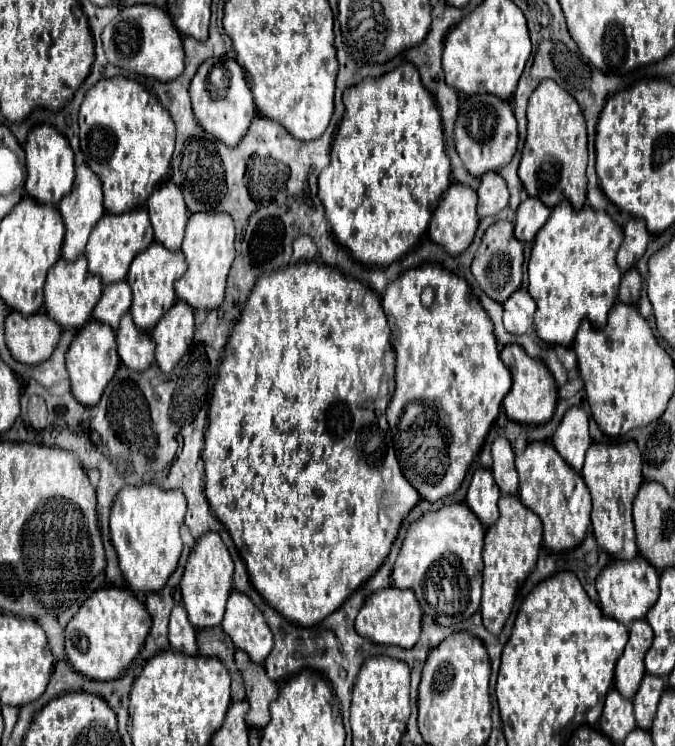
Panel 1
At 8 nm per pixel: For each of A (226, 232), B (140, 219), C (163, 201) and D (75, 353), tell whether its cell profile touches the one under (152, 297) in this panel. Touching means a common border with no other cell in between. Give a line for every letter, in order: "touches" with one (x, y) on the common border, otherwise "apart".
A: touches (182, 276)
B: touches (135, 256)
C: touches (166, 248)
D: apart

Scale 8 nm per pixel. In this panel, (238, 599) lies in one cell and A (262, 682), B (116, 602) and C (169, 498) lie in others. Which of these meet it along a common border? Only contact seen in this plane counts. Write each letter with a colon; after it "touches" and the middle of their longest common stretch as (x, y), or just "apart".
A: touches (249, 656)
B: apart
C: apart

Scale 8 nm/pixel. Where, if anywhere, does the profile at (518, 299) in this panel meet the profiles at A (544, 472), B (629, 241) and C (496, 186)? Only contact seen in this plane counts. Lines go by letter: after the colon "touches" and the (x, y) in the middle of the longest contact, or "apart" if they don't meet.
A: apart
B: apart
C: apart

